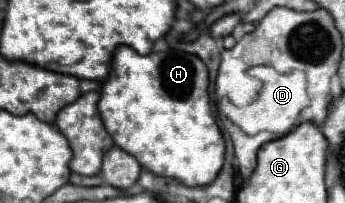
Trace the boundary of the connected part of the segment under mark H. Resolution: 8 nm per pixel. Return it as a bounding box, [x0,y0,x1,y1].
[97,46,225,186]

